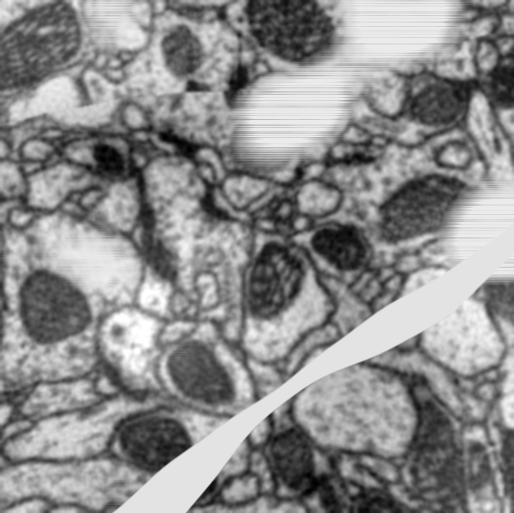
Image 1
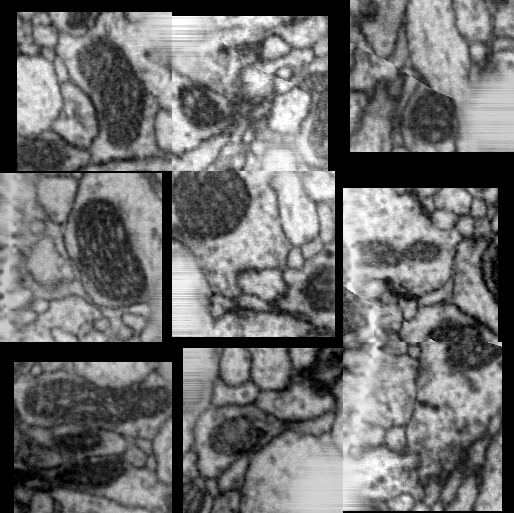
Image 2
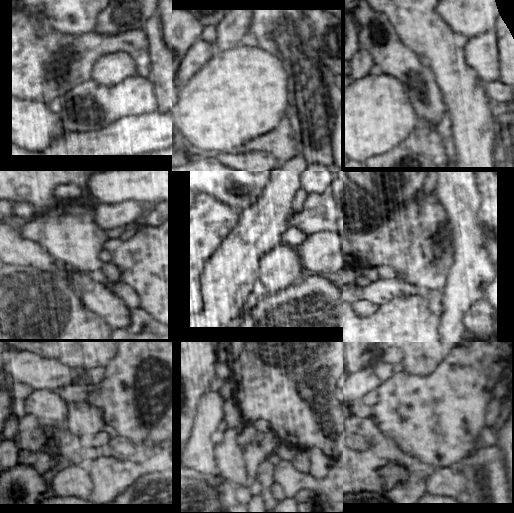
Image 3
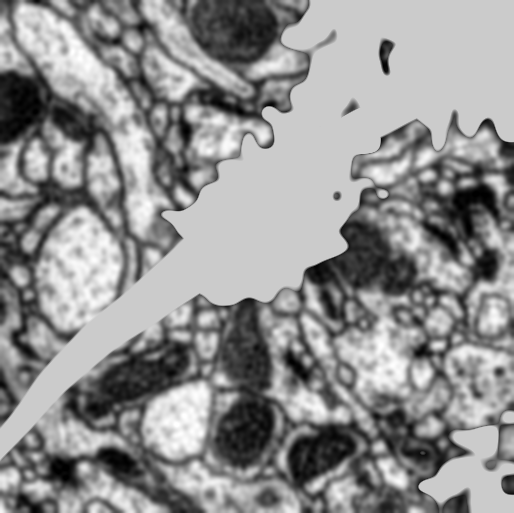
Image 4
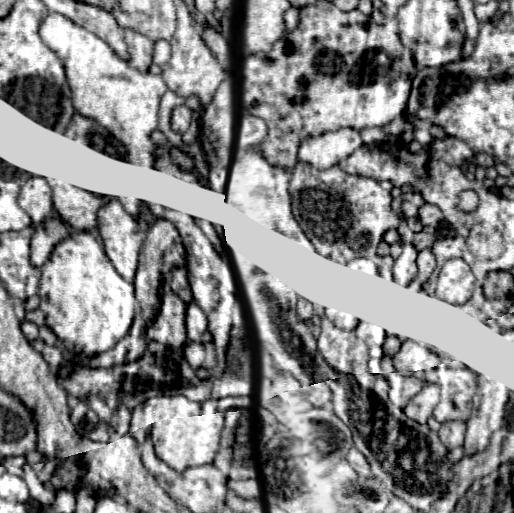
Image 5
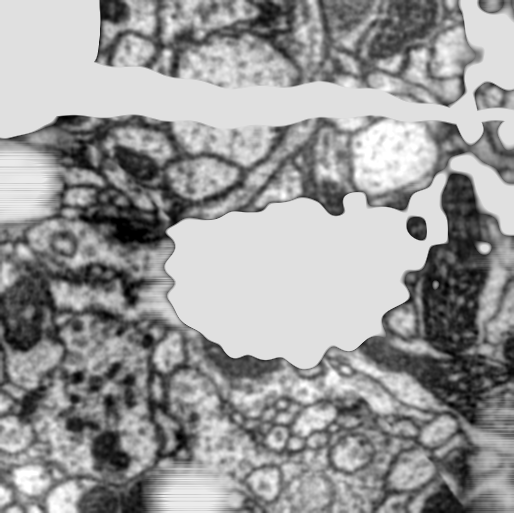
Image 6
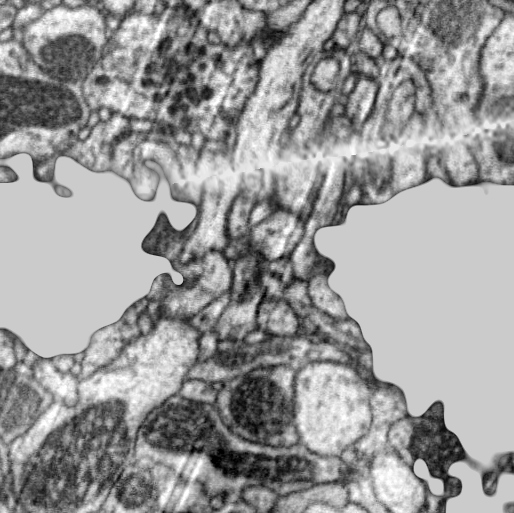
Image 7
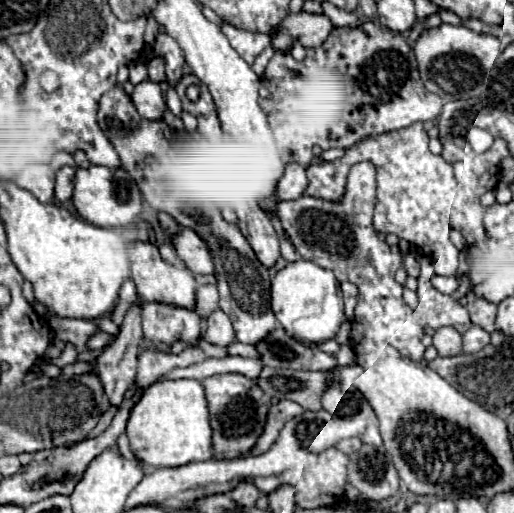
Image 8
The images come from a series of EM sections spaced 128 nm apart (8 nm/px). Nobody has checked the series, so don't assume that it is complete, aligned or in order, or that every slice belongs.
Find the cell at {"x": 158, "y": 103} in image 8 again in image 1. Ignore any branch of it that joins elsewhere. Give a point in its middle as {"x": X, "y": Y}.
{"x": 175, "y": 329}

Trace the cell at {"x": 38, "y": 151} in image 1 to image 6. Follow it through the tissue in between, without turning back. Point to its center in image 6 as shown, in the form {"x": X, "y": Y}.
{"x": 13, "y": 434}

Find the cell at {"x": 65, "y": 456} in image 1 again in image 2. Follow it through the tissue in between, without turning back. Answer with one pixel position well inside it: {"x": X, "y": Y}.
{"x": 437, "y": 49}

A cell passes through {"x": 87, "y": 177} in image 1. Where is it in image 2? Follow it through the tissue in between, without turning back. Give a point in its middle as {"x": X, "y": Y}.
{"x": 299, "y": 218}

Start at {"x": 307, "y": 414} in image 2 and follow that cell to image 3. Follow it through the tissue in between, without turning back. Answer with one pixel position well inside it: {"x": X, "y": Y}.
{"x": 165, "y": 77}

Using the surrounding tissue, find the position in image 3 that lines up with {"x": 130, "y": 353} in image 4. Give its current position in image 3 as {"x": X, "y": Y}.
{"x": 286, "y": 108}

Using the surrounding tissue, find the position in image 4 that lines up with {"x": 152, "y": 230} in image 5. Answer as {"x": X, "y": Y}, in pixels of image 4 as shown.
{"x": 143, "y": 184}

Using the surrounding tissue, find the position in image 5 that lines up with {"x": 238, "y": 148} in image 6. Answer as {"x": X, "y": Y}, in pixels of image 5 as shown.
{"x": 114, "y": 288}

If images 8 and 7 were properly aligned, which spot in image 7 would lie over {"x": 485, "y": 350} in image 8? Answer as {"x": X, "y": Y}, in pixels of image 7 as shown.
{"x": 24, "y": 369}

